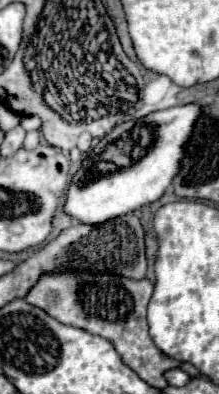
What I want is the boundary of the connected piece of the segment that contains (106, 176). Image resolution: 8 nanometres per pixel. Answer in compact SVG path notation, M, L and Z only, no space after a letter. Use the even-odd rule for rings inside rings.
M191 102L167 110L153 112L139 120L129 120L103 136L99 144L87 154L81 168L73 176L63 212L81 224L103 224L121 218L141 206L159 200L171 178L179 172L179 158L183 158L183 142L195 128L201 104Z

